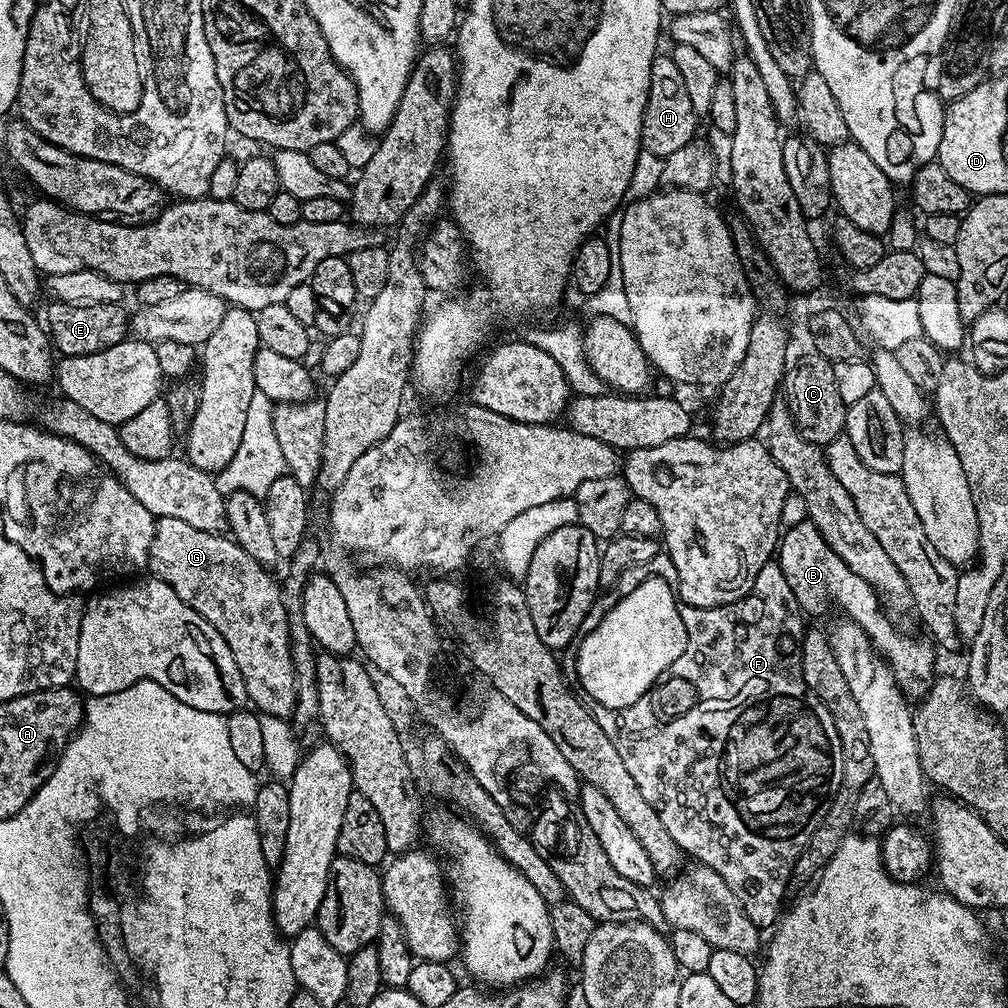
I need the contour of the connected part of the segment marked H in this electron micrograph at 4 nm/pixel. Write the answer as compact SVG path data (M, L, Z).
M657 54L650 66L650 90L640 131L641 149L662 157L674 154L674 150L686 146L697 135L696 124L698 117L694 114L694 106L690 106L682 73L678 71L678 66L674 66L671 55Z

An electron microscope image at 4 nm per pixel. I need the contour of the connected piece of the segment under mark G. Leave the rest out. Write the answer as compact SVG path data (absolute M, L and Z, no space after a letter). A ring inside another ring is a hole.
M159 518L150 542L147 571L155 579L166 582L166 586L186 602L186 606L202 614L202 618L222 634L226 646L230 646L230 654L234 654L234 662L238 662L238 670L246 682L246 694L257 713L285 718L295 713L296 664L292 661L288 611L281 585L268 573L271 571L265 565L254 562L254 558L250 558L250 554L246 554L246 550L227 535L194 530L190 522L181 522L178 518Z

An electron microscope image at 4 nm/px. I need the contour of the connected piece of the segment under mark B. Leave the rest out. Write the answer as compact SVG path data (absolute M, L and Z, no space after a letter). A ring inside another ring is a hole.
M806 519L800 525L783 529L778 541L778 563L782 574L786 574L786 582L790 582L790 590L794 590L794 598L805 613L820 612L827 600L837 600L844 611L841 613L858 626L862 626L876 651L887 660L905 693L909 697L923 697L930 687L929 681L933 679L937 649L927 639L915 640L892 625L893 617L886 614L882 601L870 586L870 582L854 574L854 570L850 570L850 566L846 566L846 562L842 562L842 558L834 554L834 550L830 550L826 538L822 538L811 520Z

